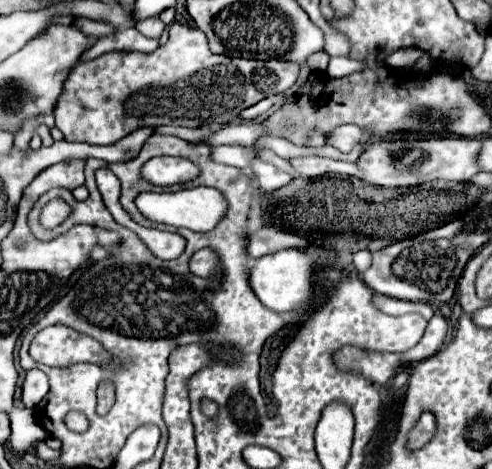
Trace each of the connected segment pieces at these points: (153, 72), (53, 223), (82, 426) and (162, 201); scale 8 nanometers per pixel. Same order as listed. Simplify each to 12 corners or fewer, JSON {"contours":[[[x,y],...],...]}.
{"contours":[[[174,23],[152,53],[68,75],[66,141],[230,123],[294,87],[298,63],[210,53]],[[64,199],[44,205],[40,223],[44,229],[62,225],[72,207]],[[71,411],[64,421],[76,432],[84,432],[89,427],[82,413]],[[214,187],[164,195],[135,203],[156,223],[212,231],[228,201]]]}

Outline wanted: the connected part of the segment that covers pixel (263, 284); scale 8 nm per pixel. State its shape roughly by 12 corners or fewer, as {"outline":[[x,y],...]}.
{"outline":[[302,249],[252,261],[250,283],[276,313],[314,295],[314,259]]}

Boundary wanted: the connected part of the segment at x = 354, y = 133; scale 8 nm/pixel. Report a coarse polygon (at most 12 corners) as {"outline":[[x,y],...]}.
{"outline":[[340,125],[328,145],[350,153],[364,137],[358,125]]}

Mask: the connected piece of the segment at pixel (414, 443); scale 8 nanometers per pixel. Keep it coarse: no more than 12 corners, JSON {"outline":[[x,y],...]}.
{"outline":[[424,411],[410,431],[408,447],[420,449],[436,433],[434,413]]}

